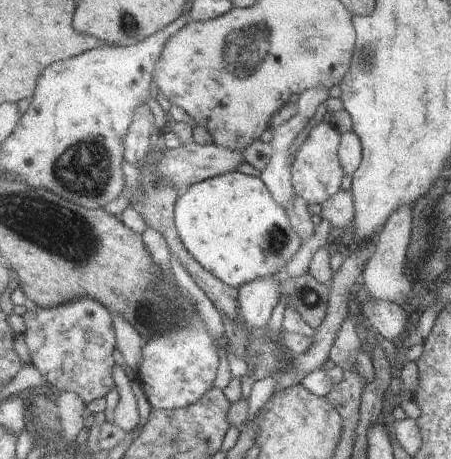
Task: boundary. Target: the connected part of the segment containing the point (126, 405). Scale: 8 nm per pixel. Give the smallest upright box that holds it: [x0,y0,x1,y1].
[113,366,140,432]

